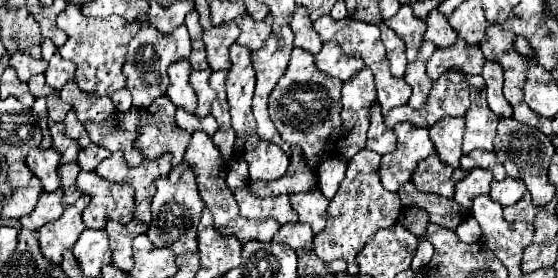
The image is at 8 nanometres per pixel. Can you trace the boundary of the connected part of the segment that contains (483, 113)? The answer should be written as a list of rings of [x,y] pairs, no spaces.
[[[463,74],[471,90],[471,106],[465,114],[465,136],[463,136],[463,154],[471,150],[493,150],[493,138],[497,134],[499,118],[489,110],[485,100],[485,82],[481,76]]]

